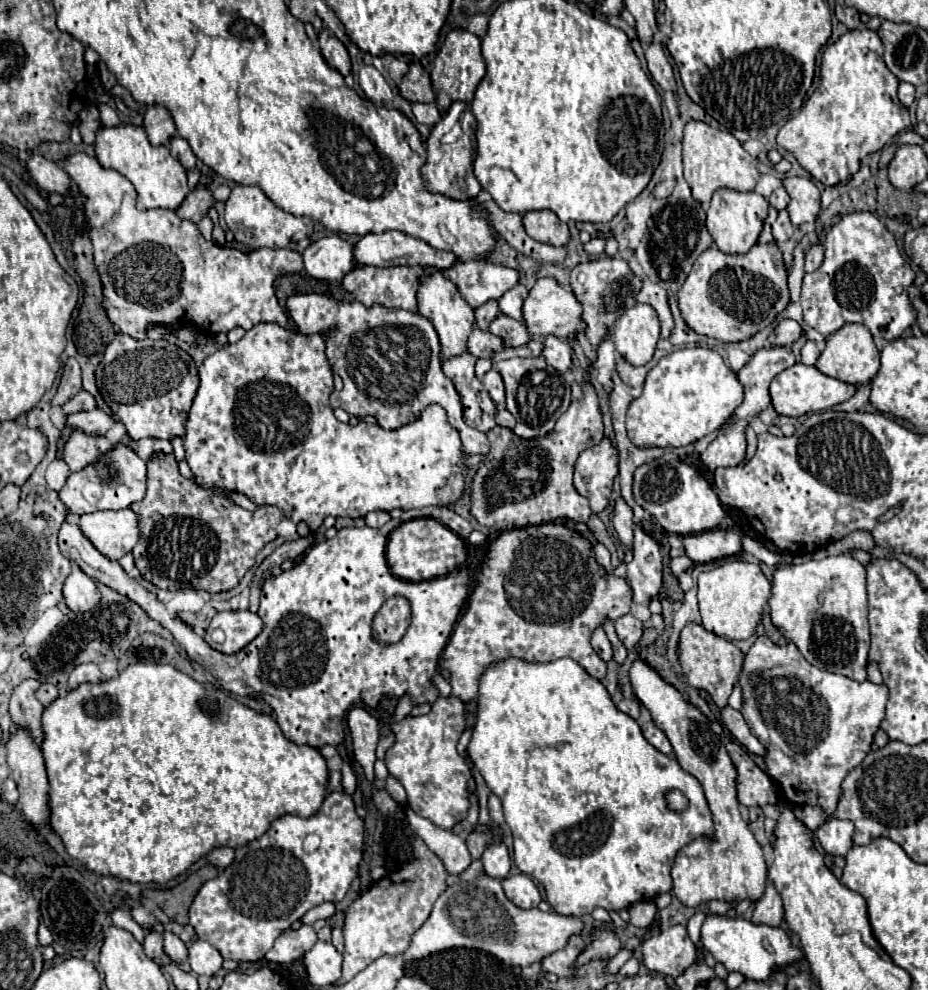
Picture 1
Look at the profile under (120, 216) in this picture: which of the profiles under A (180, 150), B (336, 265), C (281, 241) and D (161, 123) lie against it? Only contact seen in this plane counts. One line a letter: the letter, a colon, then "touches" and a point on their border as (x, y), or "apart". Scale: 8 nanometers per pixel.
A: apart
B: touches (302, 261)
C: touches (279, 248)
D: apart

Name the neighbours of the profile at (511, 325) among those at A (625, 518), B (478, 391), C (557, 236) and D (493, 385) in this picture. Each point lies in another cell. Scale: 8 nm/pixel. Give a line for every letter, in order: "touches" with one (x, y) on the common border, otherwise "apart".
A: apart
B: apart
C: apart
D: apart

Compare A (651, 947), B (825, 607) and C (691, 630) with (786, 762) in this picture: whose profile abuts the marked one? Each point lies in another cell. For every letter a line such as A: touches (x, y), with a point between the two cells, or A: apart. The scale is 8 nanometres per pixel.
A: apart
B: touches (823, 669)
C: touches (740, 669)

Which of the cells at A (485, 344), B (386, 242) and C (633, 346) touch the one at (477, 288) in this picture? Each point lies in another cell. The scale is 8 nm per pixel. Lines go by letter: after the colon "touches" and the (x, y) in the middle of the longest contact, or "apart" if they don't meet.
A: apart
B: touches (452, 266)
C: apart

